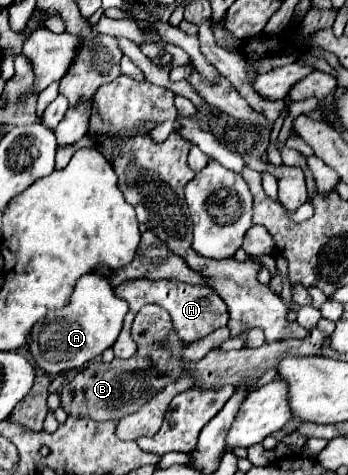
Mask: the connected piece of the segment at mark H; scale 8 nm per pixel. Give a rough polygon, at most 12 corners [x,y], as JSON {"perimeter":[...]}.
{"perimeter":[[131,280],[115,294],[129,304],[115,356],[133,358],[131,322],[145,304],[169,312],[181,344],[227,326],[213,288],[177,280]]}

